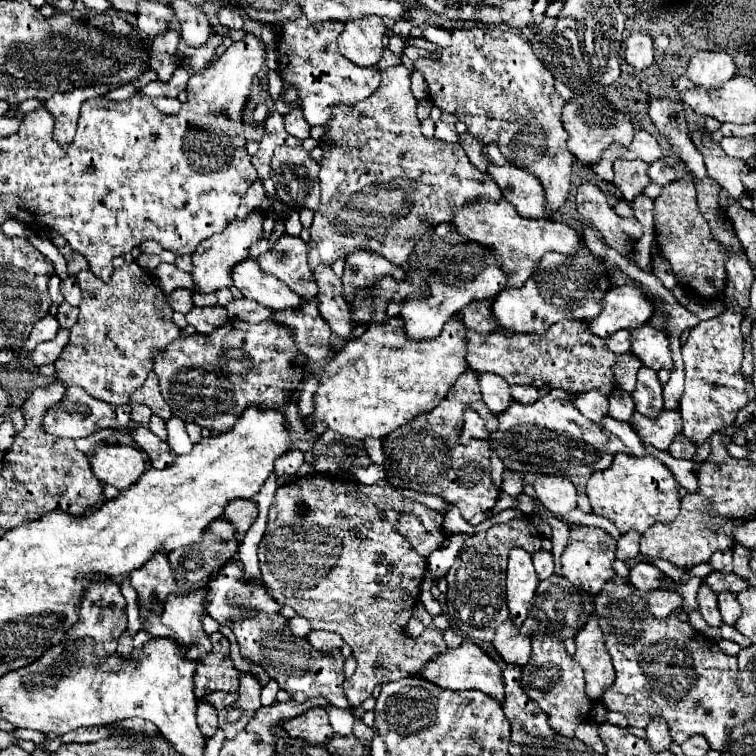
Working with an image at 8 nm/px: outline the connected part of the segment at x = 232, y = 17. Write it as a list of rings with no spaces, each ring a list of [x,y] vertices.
[[[222,7],[218,9],[218,19],[224,27],[228,29],[236,29],[236,31],[244,31],[244,19],[234,11],[234,9],[228,9],[228,7]]]

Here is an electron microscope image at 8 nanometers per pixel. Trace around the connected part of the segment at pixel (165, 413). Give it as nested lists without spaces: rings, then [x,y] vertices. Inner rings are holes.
[[[150,373],[148,379],[144,381],[144,385],[140,389],[136,389],[136,393],[132,395],[132,403],[140,403],[140,405],[146,405],[152,409],[152,413],[160,415],[162,419],[170,419],[172,417],[172,411],[170,407],[166,405],[162,393],[160,393],[160,385],[158,385],[158,377],[156,373]]]

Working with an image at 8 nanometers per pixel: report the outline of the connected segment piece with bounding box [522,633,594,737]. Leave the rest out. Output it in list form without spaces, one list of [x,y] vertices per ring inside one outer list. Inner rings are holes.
[[[544,633],[534,635],[532,653],[534,653],[534,659],[528,661],[522,669],[522,685],[528,697],[534,699],[542,707],[542,711],[548,713],[550,727],[564,737],[574,737],[574,729],[588,717],[594,705],[584,691],[586,681],[584,681],[582,669],[566,653],[564,643],[556,635],[544,635]]]

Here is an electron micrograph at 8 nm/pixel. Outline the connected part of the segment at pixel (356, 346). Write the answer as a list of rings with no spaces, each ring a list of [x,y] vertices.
[[[460,317],[450,319],[438,339],[426,341],[406,341],[400,319],[390,323],[372,323],[362,337],[344,343],[342,349],[334,351],[334,355],[328,359],[328,363],[324,365],[326,369],[320,375],[318,391],[314,393],[314,413],[308,415],[306,421],[312,425],[324,421],[328,429],[340,435],[364,441],[368,437],[386,439],[386,435],[390,435],[394,429],[408,423],[416,415],[432,411],[468,367],[462,335],[464,325],[458,319]]]

